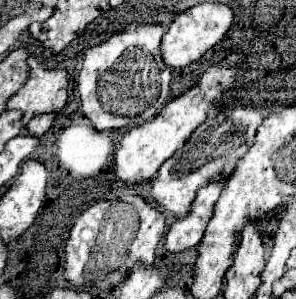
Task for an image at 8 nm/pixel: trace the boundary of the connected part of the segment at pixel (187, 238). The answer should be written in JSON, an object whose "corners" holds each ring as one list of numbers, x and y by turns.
{"corners":[[216,179,204,187,200,187,200,191,196,193,196,199,190,207,190,213,184,219,178,219,166,235,166,249,170,253,178,253,184,251,188,247,196,247,202,241,204,229,214,213,214,203,220,195,220,191,224,189,226,179]]}

